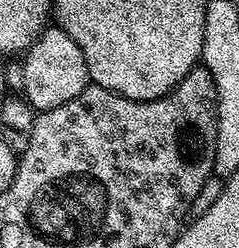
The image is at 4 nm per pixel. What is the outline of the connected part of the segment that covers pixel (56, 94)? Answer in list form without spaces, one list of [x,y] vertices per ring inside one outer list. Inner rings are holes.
[[[58,27],[45,28],[40,37],[22,57],[24,60],[23,96],[29,105],[37,111],[62,107],[62,103],[70,103],[83,89],[88,88],[90,78],[82,47],[66,35]]]

